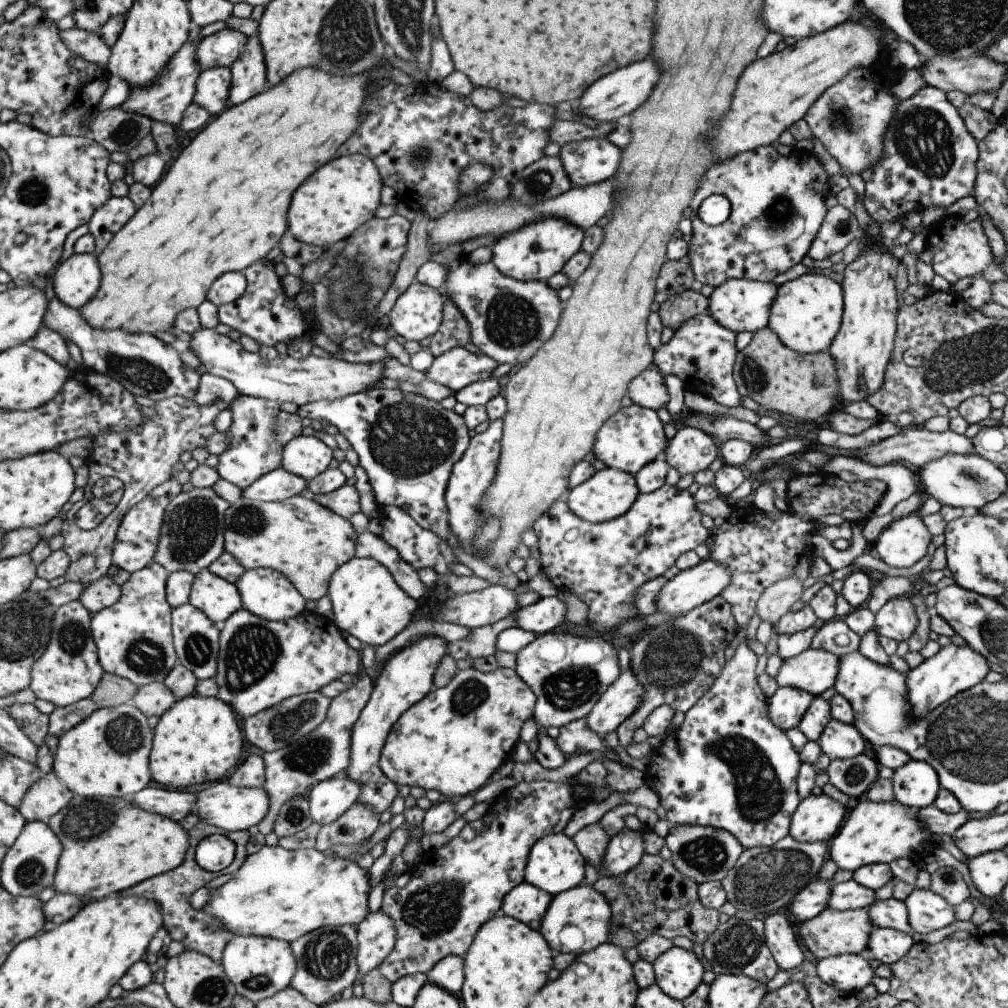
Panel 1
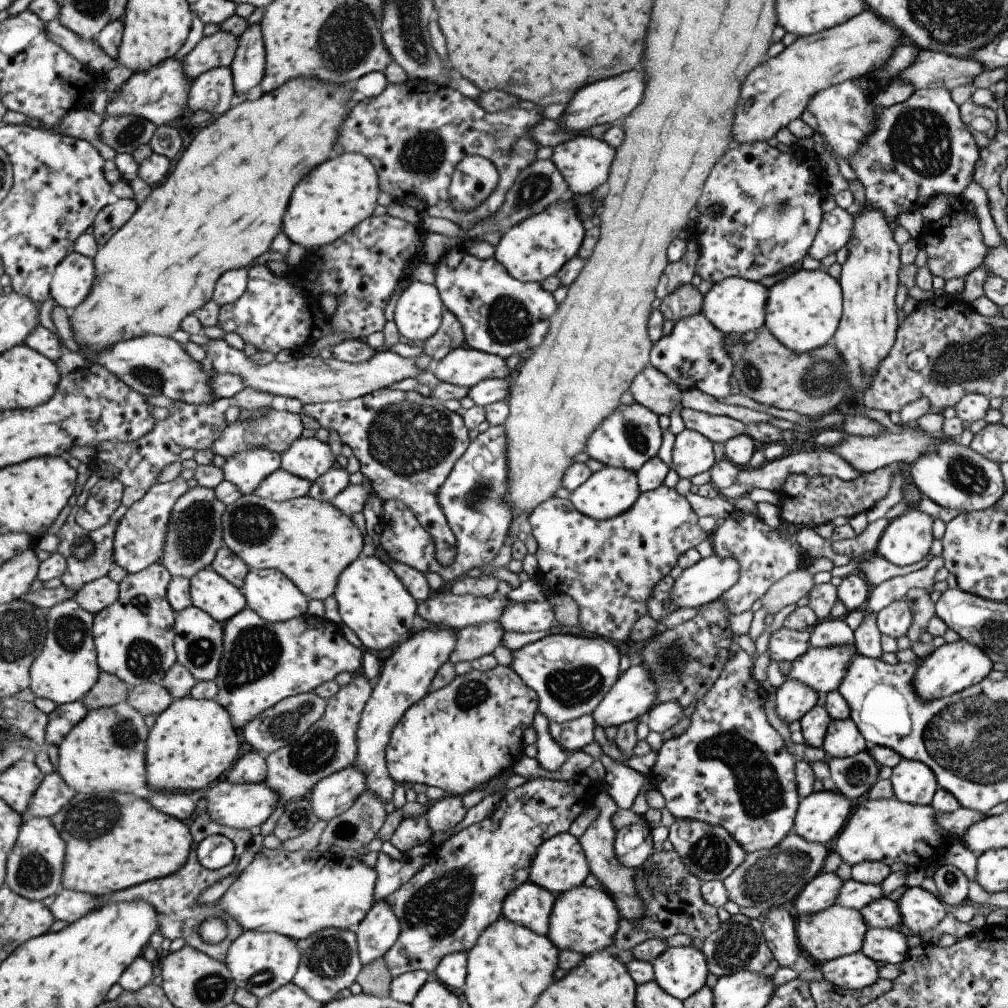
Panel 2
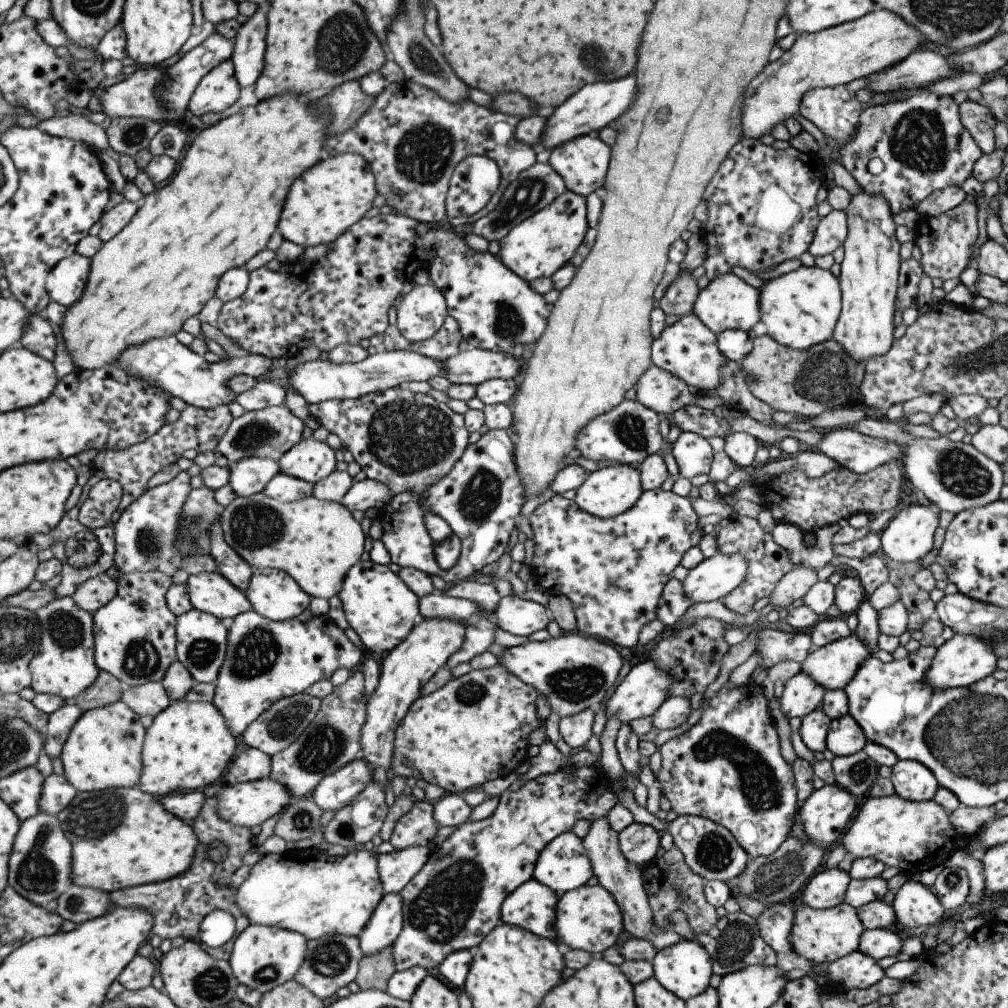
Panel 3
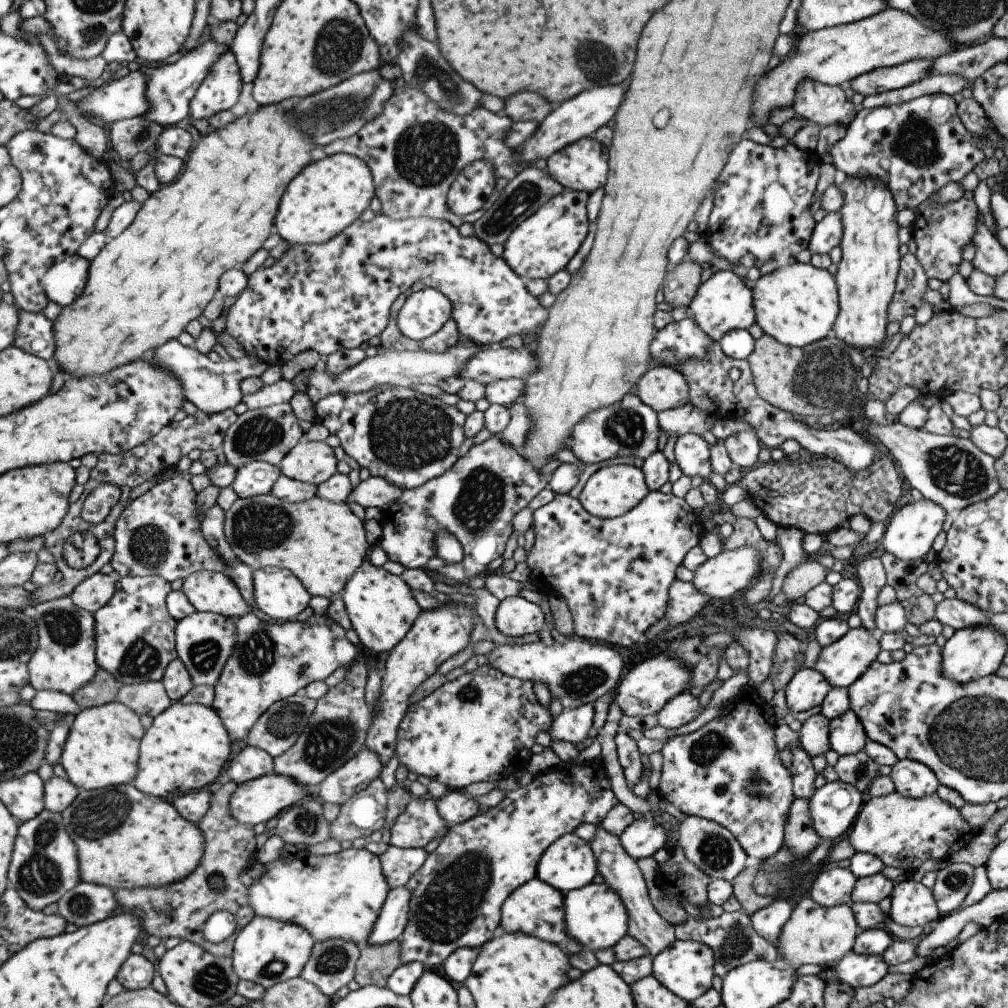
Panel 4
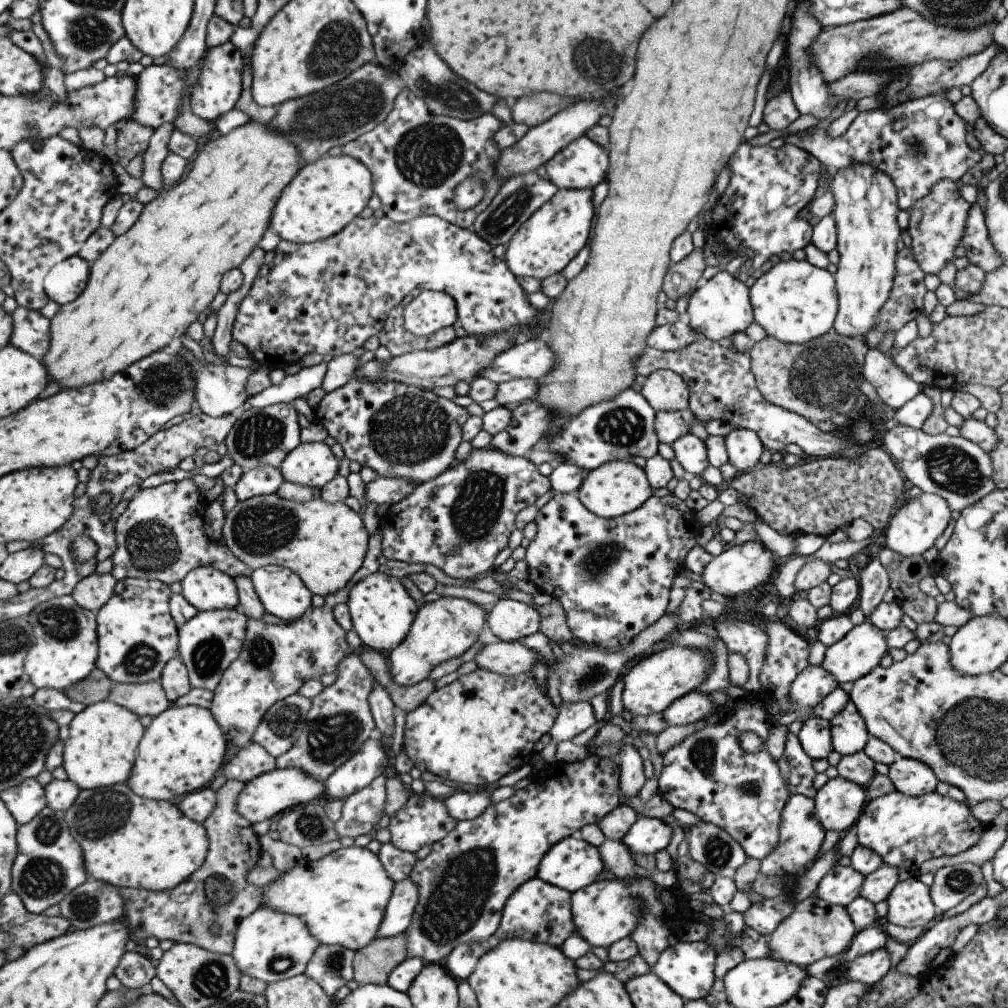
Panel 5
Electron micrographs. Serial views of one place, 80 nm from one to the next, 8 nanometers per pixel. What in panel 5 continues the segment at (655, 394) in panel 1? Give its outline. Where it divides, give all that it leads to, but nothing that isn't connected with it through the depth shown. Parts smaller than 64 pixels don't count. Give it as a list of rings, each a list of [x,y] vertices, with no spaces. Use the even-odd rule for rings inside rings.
[[[659,369],[641,379],[643,398],[654,411],[682,411],[688,408],[688,388],[680,376]]]

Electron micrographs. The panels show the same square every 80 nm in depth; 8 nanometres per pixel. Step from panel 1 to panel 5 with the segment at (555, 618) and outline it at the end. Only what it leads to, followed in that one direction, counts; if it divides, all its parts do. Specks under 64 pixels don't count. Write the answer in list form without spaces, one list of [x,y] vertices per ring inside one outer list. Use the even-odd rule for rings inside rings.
[[[501,599],[490,606],[487,622],[493,636],[501,641],[520,641],[539,628],[539,615],[532,604]]]

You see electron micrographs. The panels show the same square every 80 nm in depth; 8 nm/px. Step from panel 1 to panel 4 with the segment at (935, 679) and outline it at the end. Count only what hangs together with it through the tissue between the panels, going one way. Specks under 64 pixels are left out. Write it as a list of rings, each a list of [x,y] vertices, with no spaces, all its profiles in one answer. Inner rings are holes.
[[[991,625],[968,626],[953,632],[942,646],[942,675],[956,683],[966,683],[993,674],[1007,652],[1006,636]]]

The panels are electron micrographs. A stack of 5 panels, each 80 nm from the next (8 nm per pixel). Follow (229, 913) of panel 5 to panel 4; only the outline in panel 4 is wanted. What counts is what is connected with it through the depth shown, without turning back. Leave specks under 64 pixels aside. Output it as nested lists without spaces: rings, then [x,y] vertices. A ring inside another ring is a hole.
[[[229,780],[214,793],[210,811],[198,824],[206,836],[206,854],[202,863],[185,880],[167,887],[122,888],[116,897],[125,910],[131,910],[143,922],[144,936],[158,936],[162,941],[167,938],[180,938],[201,945],[207,952],[218,957],[232,957],[234,944],[239,930],[255,918],[254,906],[250,903],[249,886],[241,882],[243,870],[257,862],[258,836],[252,824],[242,823],[231,812],[231,799],[239,784]],[[227,911],[236,918],[235,932],[223,942],[215,944],[206,940],[204,926],[207,919],[216,912]]]

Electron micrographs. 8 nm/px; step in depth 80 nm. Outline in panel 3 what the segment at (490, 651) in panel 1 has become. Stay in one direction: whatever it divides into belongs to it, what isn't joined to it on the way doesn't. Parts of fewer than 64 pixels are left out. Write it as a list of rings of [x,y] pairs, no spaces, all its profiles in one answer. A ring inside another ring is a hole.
[[[485,616],[477,618],[466,626],[465,642],[459,647],[459,650],[448,660],[447,666],[455,668],[461,662],[469,662],[471,658],[487,650],[491,642],[494,642],[494,632],[497,626],[494,620],[489,620]]]

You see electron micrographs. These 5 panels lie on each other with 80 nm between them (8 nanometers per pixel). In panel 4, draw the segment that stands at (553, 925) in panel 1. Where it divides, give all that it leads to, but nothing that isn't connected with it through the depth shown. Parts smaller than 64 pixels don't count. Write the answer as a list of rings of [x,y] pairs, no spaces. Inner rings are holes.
[[[589,883],[564,894],[564,925],[567,936],[593,952],[612,946],[626,933],[627,911],[619,895],[605,883]]]

